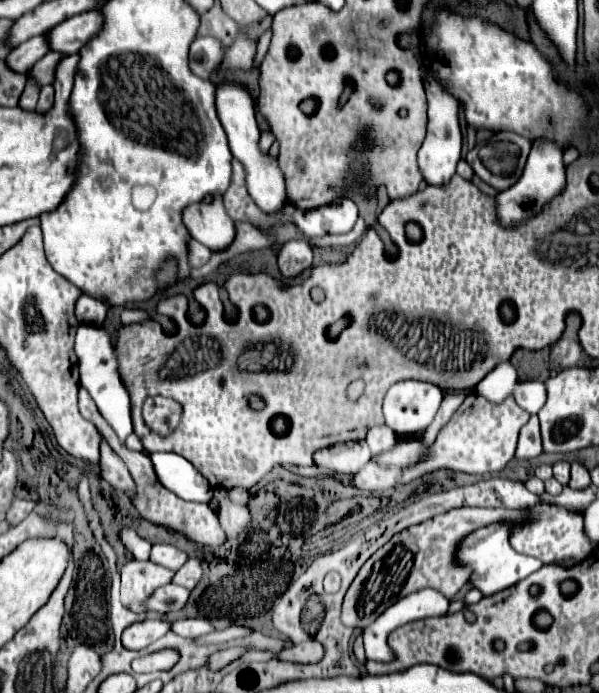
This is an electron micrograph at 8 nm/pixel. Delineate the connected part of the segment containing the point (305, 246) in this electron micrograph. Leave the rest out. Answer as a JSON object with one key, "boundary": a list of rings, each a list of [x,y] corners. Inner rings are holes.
{"boundary":[[[308,239],[284,243],[278,255],[278,267],[284,277],[296,277],[304,269],[310,269],[310,265],[312,265],[312,247]]]}

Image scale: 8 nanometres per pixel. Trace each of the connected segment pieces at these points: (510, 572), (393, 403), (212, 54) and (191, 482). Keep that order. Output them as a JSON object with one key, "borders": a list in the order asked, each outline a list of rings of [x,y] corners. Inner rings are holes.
{"borders":[[[[500,521],[494,525],[486,525],[482,529],[476,529],[474,533],[470,533],[470,537],[462,539],[462,545],[458,545],[458,553],[454,555],[454,559],[458,561],[458,565],[470,569],[470,581],[462,587],[453,600],[463,600],[465,594],[472,587],[482,591],[484,597],[494,595],[502,589],[516,585],[518,581],[526,579],[528,575],[532,575],[534,571],[538,571],[542,567],[542,563],[538,559],[524,557],[510,547],[508,539],[510,539],[512,527],[514,525],[510,521]]],[[[400,381],[392,385],[384,399],[386,425],[396,433],[418,435],[436,415],[442,395],[432,383]]],[[[196,37],[190,45],[190,59],[224,59],[224,45],[216,37]]],[[[152,453],[150,459],[160,483],[168,491],[176,493],[184,501],[210,503],[212,487],[190,461],[176,453]]]]}

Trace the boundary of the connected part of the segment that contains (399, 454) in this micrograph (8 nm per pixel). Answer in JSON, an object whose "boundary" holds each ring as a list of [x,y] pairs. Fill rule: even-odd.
{"boundary":[[[400,441],[400,445],[380,457],[374,457],[374,461],[382,463],[382,465],[402,465],[402,467],[408,467],[412,463],[416,463],[422,455],[426,447],[418,441]]]}

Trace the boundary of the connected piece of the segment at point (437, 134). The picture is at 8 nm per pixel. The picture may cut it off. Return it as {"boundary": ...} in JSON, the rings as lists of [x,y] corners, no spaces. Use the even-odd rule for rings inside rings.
{"boundary":[[[434,73],[426,77],[426,95],[428,95],[428,133],[418,151],[418,165],[420,171],[430,185],[444,185],[456,173],[456,163],[460,161],[460,121],[458,109],[460,103],[454,99],[450,91],[440,83]]]}

